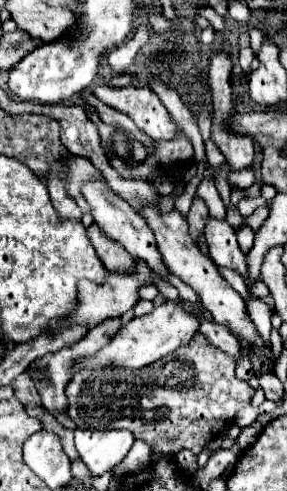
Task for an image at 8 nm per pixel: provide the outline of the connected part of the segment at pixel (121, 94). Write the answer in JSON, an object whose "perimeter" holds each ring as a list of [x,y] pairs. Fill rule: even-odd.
{"perimeter":[[[94,87],[92,93],[106,105],[126,113],[140,131],[152,139],[172,139],[174,121],[158,95],[148,87]]]}

